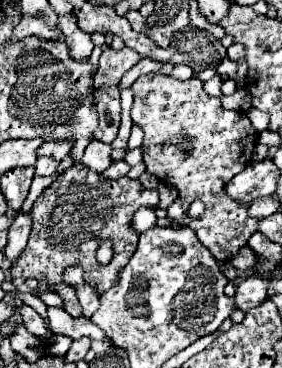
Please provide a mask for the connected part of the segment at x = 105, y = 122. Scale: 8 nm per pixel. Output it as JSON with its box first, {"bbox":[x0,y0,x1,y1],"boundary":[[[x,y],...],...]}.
{"bbox":[95,48,141,142],"boundary":[[[131,48],[123,50],[105,50],[99,58],[99,68],[95,74],[95,100],[97,100],[97,112],[99,112],[99,128],[95,132],[95,138],[101,142],[113,142],[119,130],[119,116],[121,116],[121,100],[117,84],[129,68],[133,68],[141,56],[133,52]]]}

